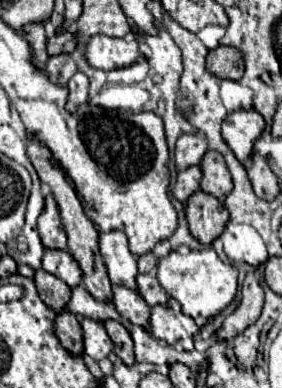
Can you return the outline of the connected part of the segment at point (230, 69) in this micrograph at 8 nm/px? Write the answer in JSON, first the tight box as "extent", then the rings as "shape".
{"extent":[206,47,244,81],"shape":[[[216,47],[208,53],[206,65],[210,73],[218,75],[220,79],[232,79],[238,81],[244,75],[244,65],[242,65],[242,53],[236,47]]]}

